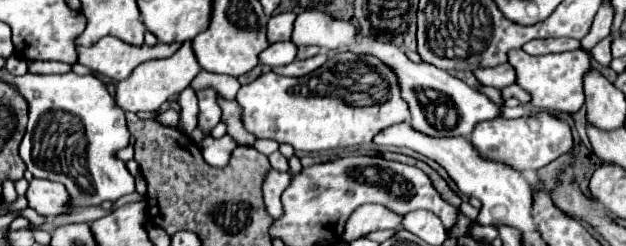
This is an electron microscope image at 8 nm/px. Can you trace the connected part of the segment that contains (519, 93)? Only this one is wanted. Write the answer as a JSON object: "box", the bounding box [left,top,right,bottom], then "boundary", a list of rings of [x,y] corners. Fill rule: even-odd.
{"box":[500,85,528,105],"boundary":[[[508,85],[508,87],[504,87],[504,89],[500,89],[502,91],[502,99],[506,101],[508,97],[516,97],[522,105],[528,105],[528,93],[524,93],[524,89],[520,89],[518,85]]]}

